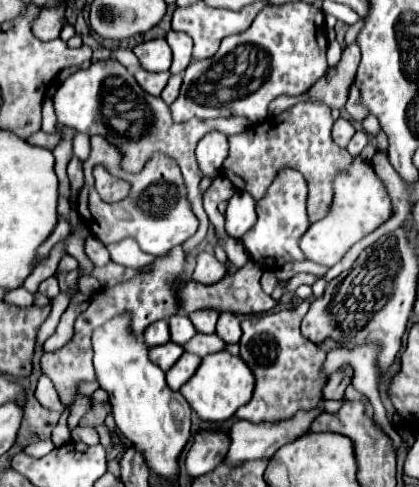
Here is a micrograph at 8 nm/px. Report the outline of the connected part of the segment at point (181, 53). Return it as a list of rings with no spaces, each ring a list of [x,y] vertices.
[[[170,31],[170,33],[166,35],[166,41],[170,43],[172,55],[174,55],[174,61],[172,61],[170,71],[172,71],[172,73],[182,73],[182,71],[190,65],[190,61],[192,61],[194,41],[190,39],[190,35],[186,35],[186,33],[176,33],[176,31]]]

